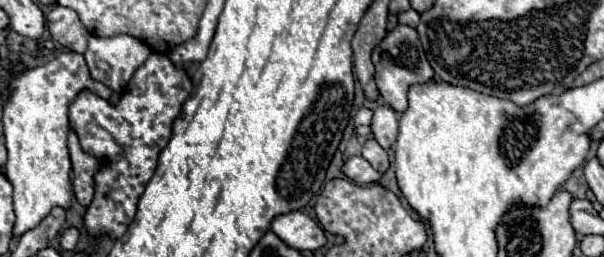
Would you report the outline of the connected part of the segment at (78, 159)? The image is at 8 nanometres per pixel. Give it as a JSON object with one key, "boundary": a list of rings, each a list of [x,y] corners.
{"boundary":[[[74,129],[68,133],[68,149],[70,149],[70,161],[74,171],[74,195],[80,205],[88,207],[94,197],[94,173],[100,167],[100,161],[88,153],[82,151],[78,135]]]}

